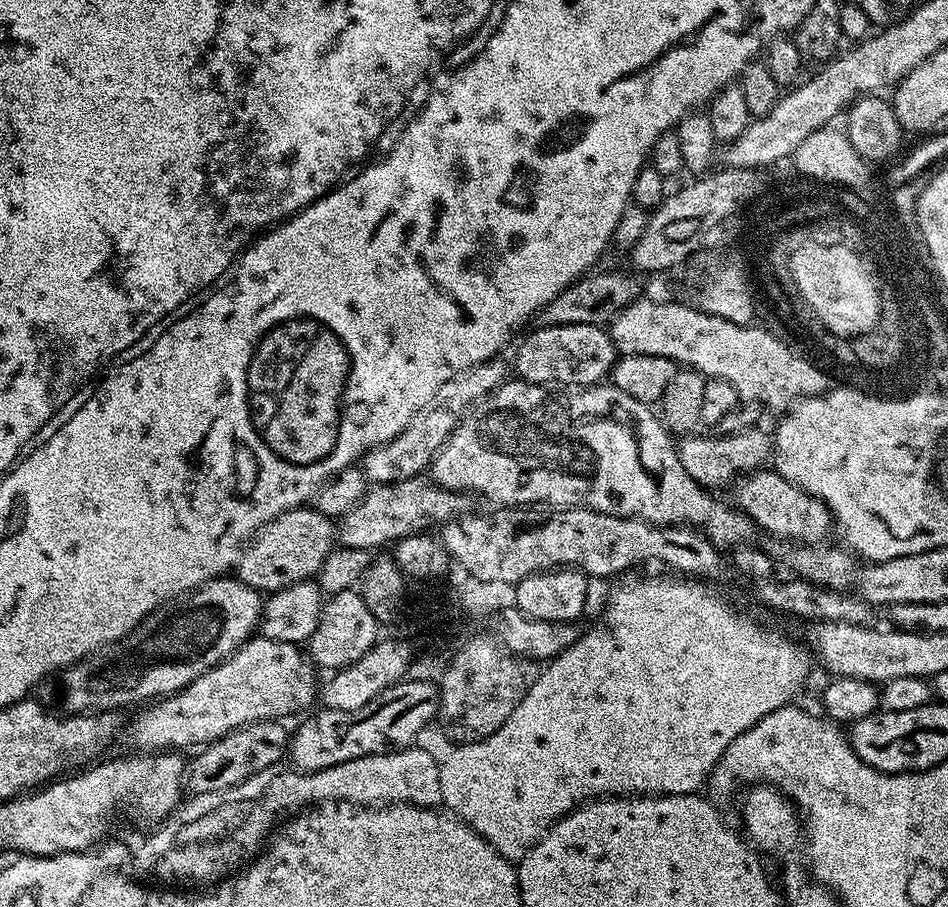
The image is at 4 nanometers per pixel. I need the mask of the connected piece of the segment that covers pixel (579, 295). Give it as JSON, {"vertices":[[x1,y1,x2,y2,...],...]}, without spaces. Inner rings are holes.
{"vertices":[[600,272,597,276,585,274,571,284,566,291,558,294,546,306,533,314,531,323,536,328,549,328,550,326,570,326,571,324,598,324,601,326,611,325,618,313,626,306,641,299,641,277,636,274,627,276,624,272]]}

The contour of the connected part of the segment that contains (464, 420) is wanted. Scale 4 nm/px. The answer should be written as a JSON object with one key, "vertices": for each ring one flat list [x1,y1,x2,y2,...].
{"vertices":[[509,378,504,381,503,384,497,385,495,389,493,389,491,395,485,396,479,402,473,403,470,408,460,418,460,425,452,431,450,434,450,438,444,443,440,448,440,453,436,455,436,457,432,460,432,466,430,469,430,476,435,483,439,484,442,488,448,488,451,492,463,492,465,494,473,494,472,492,481,492,482,495,485,496,488,500,497,500,495,503,500,506,547,506,552,510,559,510,562,508,589,508,590,510,594,510,595,512,601,512,602,514,614,514,615,516,633,516,634,518,638,518,639,520,645,520,646,522,650,522,651,524,658,524,661,526,691,526,707,536,709,542,715,544,716,547,720,550,732,550,737,546,744,546,749,543,748,540,752,536,752,532,754,533,754,525,752,519,747,516,742,511,737,510,731,503,723,504,720,500,715,500,713,493,709,491,709,489,703,488,698,482,694,482,694,478,690,478,690,474,686,474,686,466,682,466,682,462,680,461,680,453,678,451,677,445,674,443,674,437,671,432,668,431,667,428,664,427,664,421,660,419,659,415,649,405,643,404,642,402,638,402,634,398,630,398,630,394,622,394,622,390,618,390,611,382,601,382,599,384,594,384,591,386,580,386,575,390,549,390,543,384,529,384,527,380,521,380,519,378]]}

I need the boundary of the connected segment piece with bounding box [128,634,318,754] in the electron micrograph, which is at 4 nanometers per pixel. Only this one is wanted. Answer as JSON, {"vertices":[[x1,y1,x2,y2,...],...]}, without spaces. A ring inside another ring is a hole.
{"vertices":[[259,634,253,635,233,656,226,657,221,664,215,664,206,674,190,682,180,692,149,703,145,712,136,716,136,721,128,728,128,740,140,754,155,754,165,750,195,749,197,746,211,744,228,732,269,718,285,718,291,712,308,708,318,696,318,675,311,659,297,645,278,642]]}

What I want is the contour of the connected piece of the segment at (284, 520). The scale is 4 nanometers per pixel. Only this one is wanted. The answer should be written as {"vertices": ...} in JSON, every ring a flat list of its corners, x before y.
{"vertices":[[315,507,291,508,265,524,252,537,234,565,235,575,246,586,255,588,261,594,271,594,292,584,312,580,326,562,337,536,333,521,316,511]]}

